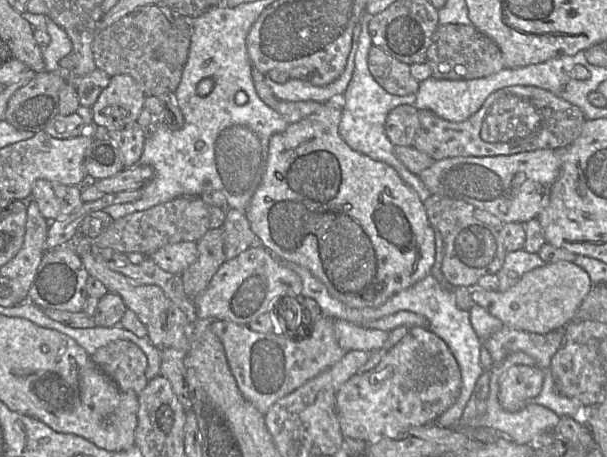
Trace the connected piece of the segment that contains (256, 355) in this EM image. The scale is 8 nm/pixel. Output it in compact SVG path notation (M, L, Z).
M322 315L306 337L260 333L231 321L212 321L211 330L220 339L229 368L243 397L264 416L281 398L289 395L338 361L345 353L334 334L334 320Z

